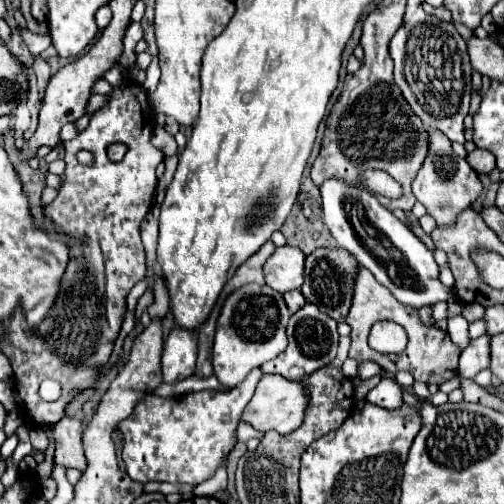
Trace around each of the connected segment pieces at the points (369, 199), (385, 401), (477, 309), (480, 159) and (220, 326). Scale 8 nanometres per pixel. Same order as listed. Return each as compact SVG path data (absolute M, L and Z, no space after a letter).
M325 180L321 186L321 198L323 220L337 244L349 250L363 268L371 270L401 304L423 308L453 296L453 288L439 280L439 266L433 252L419 242L419 238L401 220L387 212L371 192L361 186L349 186L341 180Z
M383 378L369 394L367 402L381 404L383 408L397 410L403 406L403 388L393 378Z
M477 303L467 304L464 307L462 315L468 321L468 323L474 322L475 320L483 319L485 308Z
M475 148L473 152L467 154L467 162L477 174L489 174L495 168L495 156L491 152L479 150L479 148Z
M247 284L235 290L223 304L217 320L215 344L213 344L213 370L215 376L229 388L235 388L253 370L279 356L287 348L285 326L289 310L283 294L261 284Z

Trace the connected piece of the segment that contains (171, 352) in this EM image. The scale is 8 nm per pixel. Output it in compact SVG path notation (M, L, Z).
M177 326L169 332L165 340L165 352L163 352L163 382L175 382L191 376L195 372L197 362L197 332L191 330L179 330Z

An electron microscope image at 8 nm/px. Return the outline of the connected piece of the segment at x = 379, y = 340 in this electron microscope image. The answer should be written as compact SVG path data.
M378 321L368 337L369 346L382 354L399 354L407 346L407 334L399 324L393 321Z

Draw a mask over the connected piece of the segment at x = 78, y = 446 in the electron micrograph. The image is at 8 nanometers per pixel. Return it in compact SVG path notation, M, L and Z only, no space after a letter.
M61 418L53 426L53 438L55 438L55 464L61 464L65 468L87 468L87 458L83 454L83 422L77 418Z

